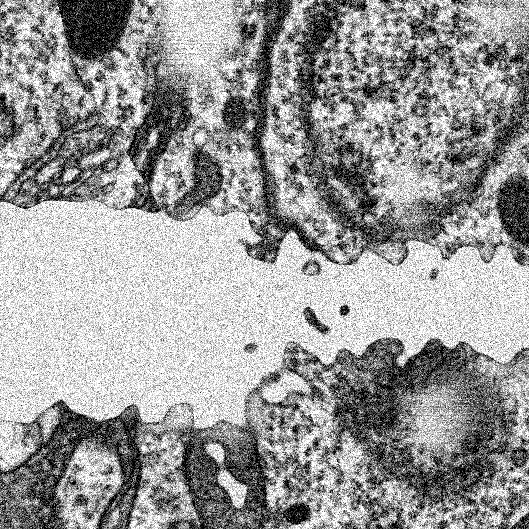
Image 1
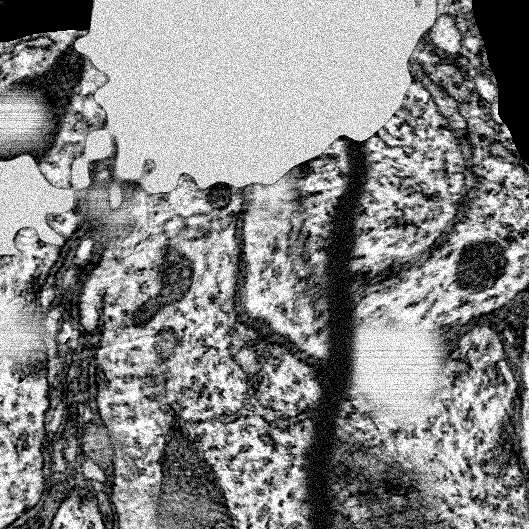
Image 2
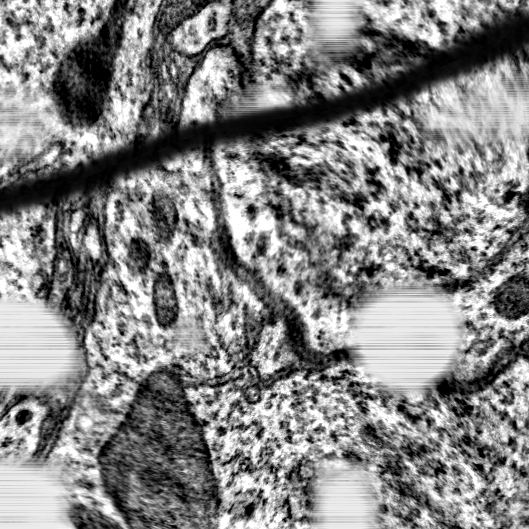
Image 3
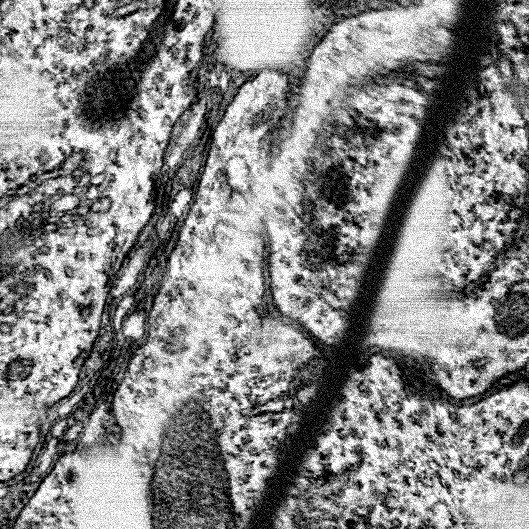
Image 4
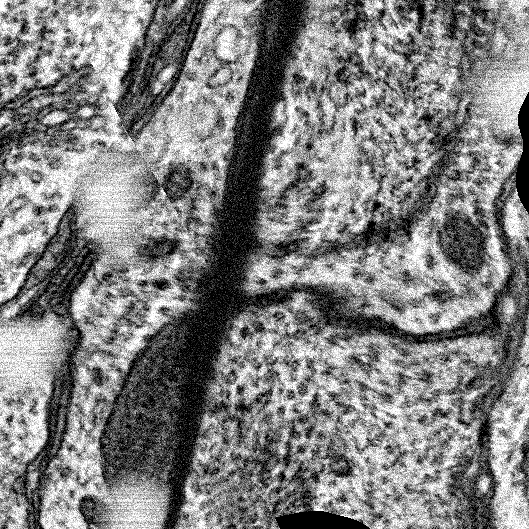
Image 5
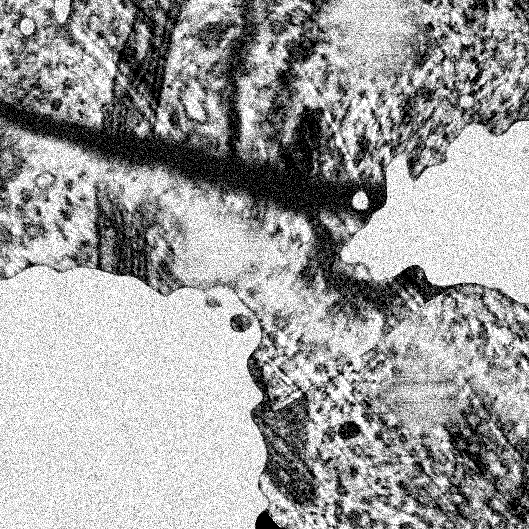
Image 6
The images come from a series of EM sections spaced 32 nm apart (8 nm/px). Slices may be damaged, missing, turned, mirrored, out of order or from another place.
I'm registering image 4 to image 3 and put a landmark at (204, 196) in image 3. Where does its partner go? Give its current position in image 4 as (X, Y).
(255, 258)

